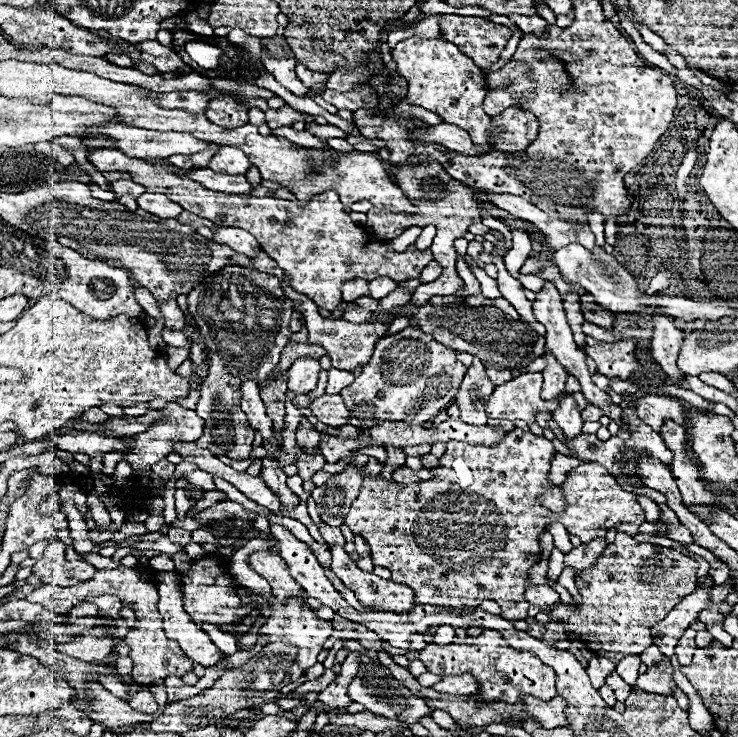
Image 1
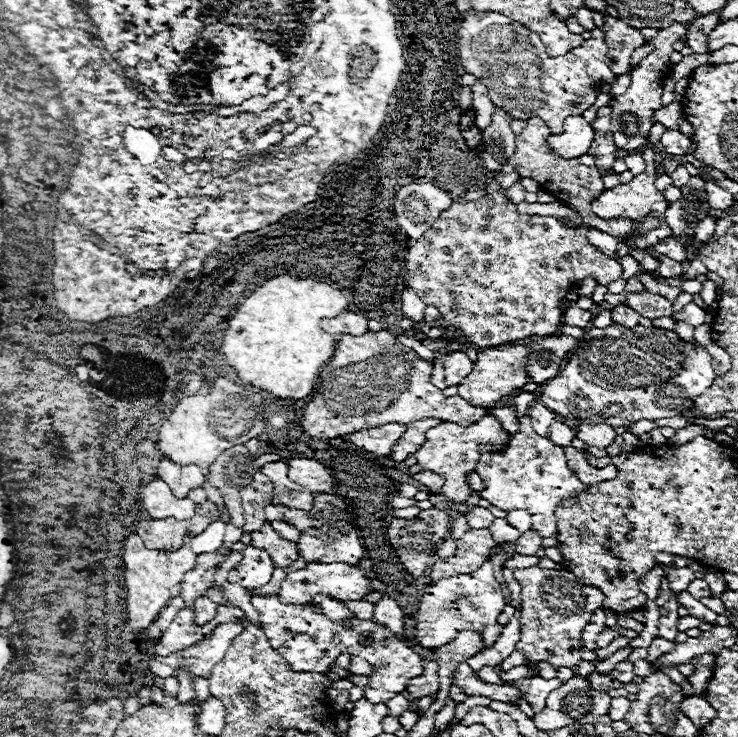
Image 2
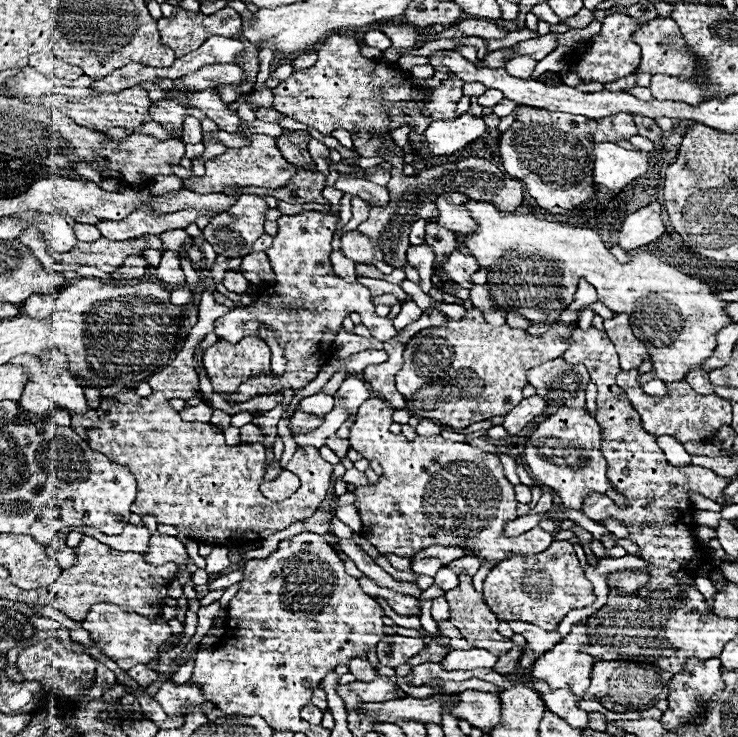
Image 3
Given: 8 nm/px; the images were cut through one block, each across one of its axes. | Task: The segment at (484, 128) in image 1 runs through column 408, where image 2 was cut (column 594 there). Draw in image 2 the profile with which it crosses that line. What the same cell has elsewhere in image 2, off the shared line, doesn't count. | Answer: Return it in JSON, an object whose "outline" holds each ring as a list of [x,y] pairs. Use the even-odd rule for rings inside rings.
{"outline":[[[496,12],[468,14],[458,20],[458,50],[462,68],[488,88],[490,102],[514,120],[542,118],[552,134],[560,134],[564,128],[564,118],[582,116],[596,96],[602,92],[604,82],[616,82],[616,74],[606,64],[608,46],[600,38],[584,40],[582,46],[570,50],[564,56],[550,58],[542,46],[532,44],[532,32],[520,22],[514,22]]]}

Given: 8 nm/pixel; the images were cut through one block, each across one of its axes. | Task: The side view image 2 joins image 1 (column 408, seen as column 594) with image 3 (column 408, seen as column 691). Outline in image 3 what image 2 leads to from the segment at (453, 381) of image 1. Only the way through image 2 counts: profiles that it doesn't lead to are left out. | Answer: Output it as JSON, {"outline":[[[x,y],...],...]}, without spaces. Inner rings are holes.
{"outline":[[[478,308],[466,310],[460,320],[446,318],[444,326],[420,330],[418,336],[414,336],[406,344],[404,366],[396,374],[396,388],[408,400],[406,408],[412,414],[436,420],[440,426],[466,428],[472,422],[488,420],[492,416],[504,416],[522,398],[522,388],[528,384],[526,370],[530,370],[532,366],[540,366],[548,360],[560,358],[564,346],[568,346],[564,338],[568,330],[572,330],[572,326],[554,326],[542,336],[528,336],[520,328],[486,324]]]}

